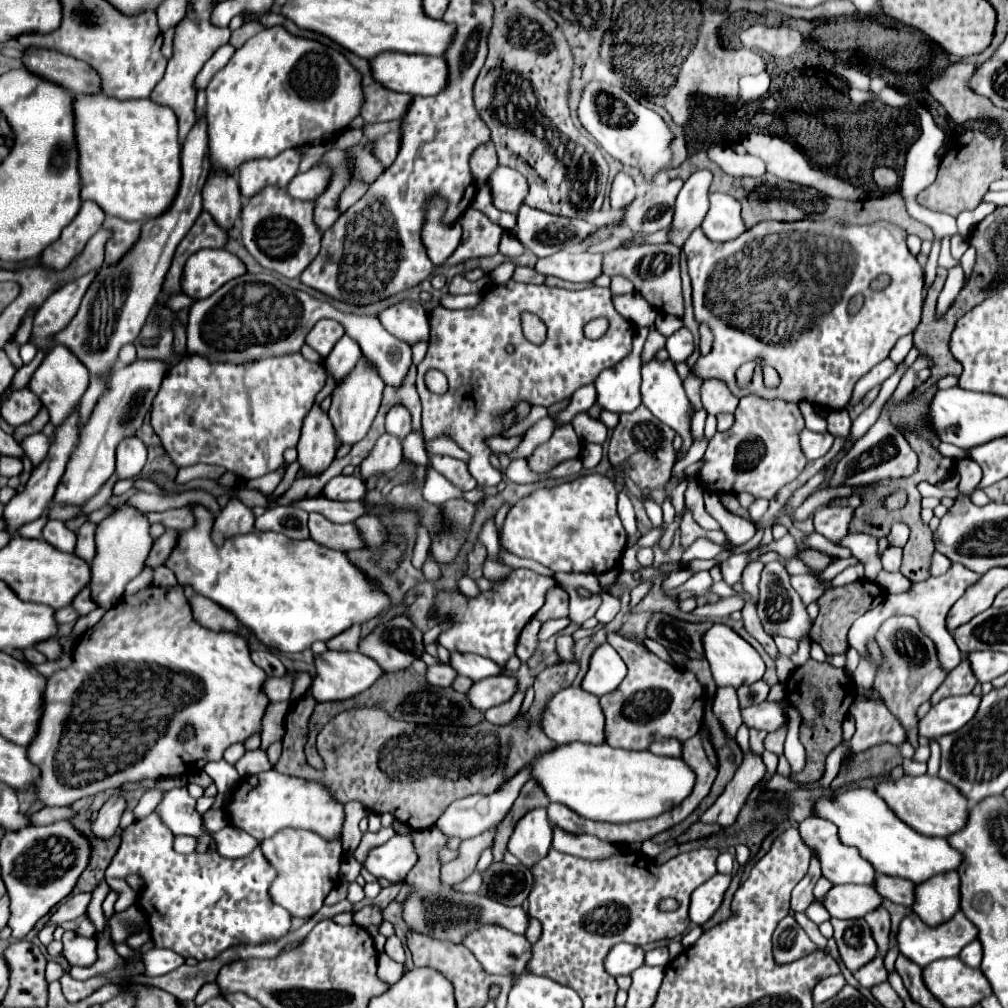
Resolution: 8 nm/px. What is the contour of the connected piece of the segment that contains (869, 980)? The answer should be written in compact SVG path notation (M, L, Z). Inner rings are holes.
M876 955L876 959L872 959L868 965L864 965L862 969L858 969L854 973L854 977L858 979L858 983L866 989L876 987L876 983L884 983L888 979L888 971L884 967L884 961L880 959L880 955Z

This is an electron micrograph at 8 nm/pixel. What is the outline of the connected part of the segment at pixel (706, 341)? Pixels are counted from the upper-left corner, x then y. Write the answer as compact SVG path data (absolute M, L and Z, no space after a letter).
M703 323L699 327L700 332L700 355L706 355L708 351L710 351L710 347L712 347L712 333L710 333L710 329L708 329L708 325Z

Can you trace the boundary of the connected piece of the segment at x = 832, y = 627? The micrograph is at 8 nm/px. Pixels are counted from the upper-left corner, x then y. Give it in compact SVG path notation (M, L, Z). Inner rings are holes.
M855 581L842 587L833 587L824 592L823 596L816 601L820 607L820 613L810 629L810 639L820 643L824 653L844 653L848 649L846 633L854 619L858 619L866 609L872 607L872 602L879 603L883 600L883 593L873 581Z

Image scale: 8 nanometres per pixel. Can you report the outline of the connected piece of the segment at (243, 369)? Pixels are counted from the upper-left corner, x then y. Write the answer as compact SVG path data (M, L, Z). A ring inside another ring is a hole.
M300 353L260 359L244 365L210 363L204 357L188 355L172 367L168 377L164 377L164 383L152 405L152 427L174 467L180 469L196 463L206 463L224 467L242 479L256 479L284 463L284 449L296 447L304 415L308 415L312 409L314 397L324 387L324 383L324 367L320 363L306 361ZM198 425L208 433L208 441L198 441Z

